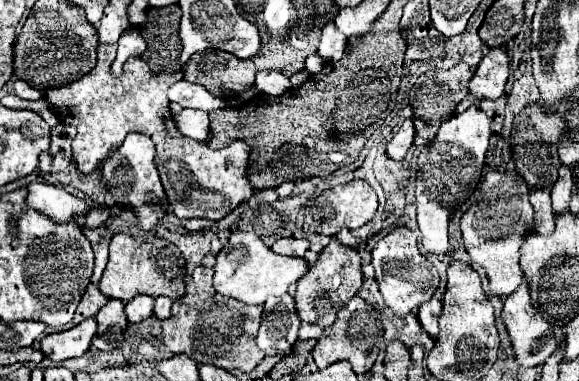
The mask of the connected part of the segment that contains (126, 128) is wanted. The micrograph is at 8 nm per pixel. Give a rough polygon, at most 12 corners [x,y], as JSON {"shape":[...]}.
{"shape":[[117,44],[45,92],[91,174],[129,132],[155,144],[177,218],[221,220],[253,196],[247,144],[213,150],[175,126],[168,89]]}

